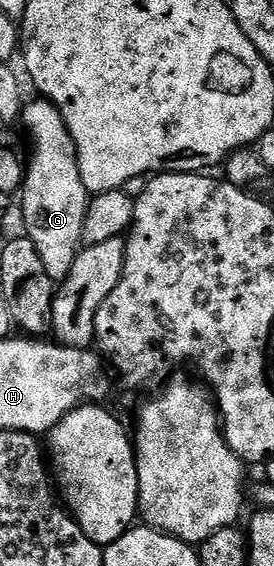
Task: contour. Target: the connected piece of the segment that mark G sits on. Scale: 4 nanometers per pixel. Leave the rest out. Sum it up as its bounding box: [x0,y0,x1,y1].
[22,100,90,284]

